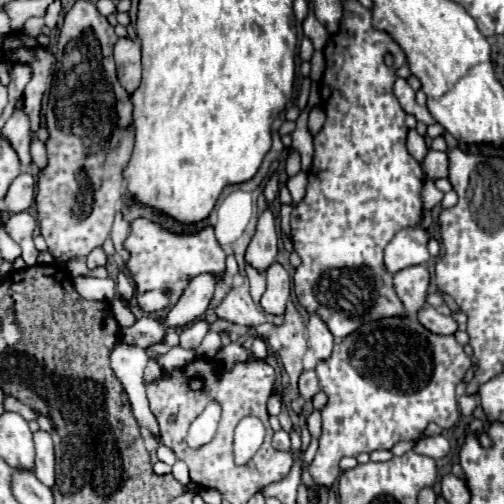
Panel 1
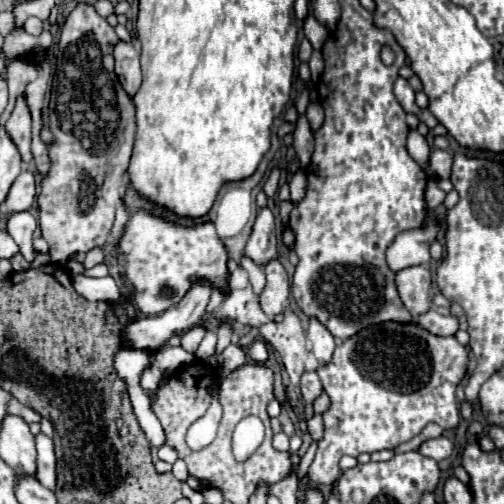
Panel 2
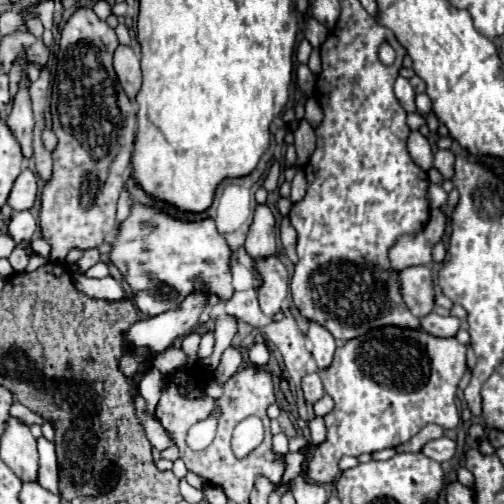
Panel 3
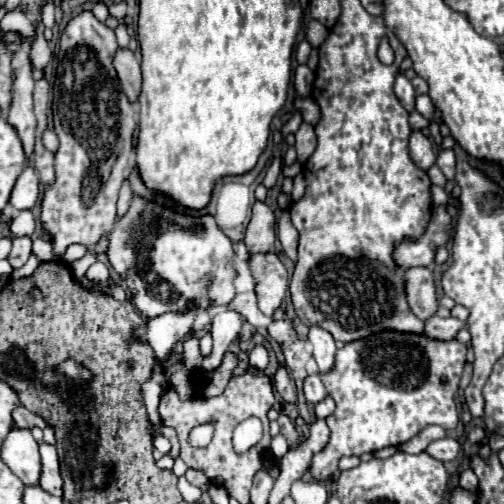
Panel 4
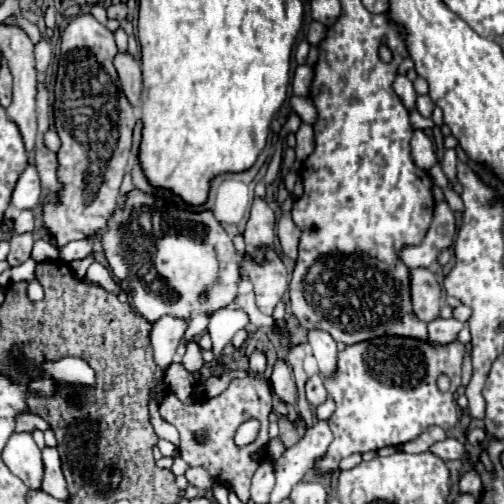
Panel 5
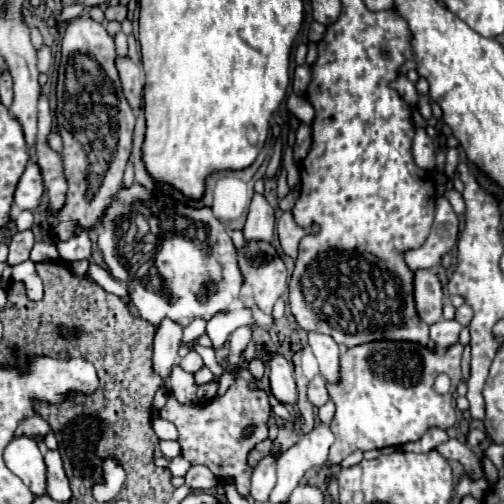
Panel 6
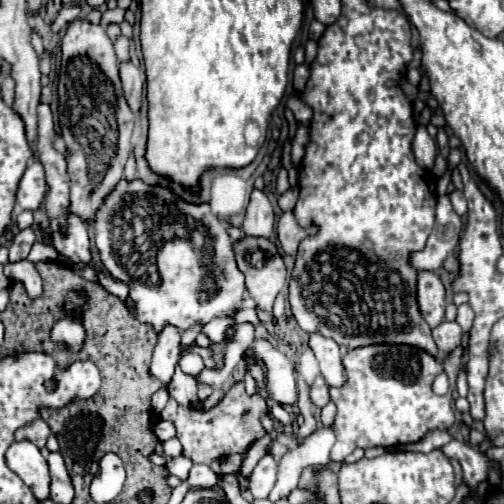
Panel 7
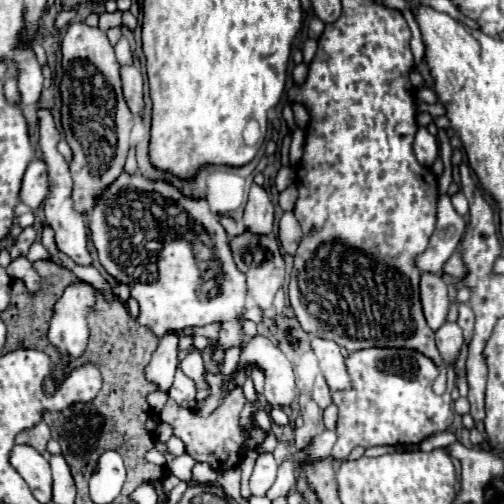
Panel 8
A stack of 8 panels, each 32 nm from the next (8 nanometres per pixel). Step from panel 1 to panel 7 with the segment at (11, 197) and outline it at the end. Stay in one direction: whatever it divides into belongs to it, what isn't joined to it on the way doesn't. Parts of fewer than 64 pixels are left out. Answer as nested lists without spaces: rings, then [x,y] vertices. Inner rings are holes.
[[[34,160],[28,164],[22,176],[22,182],[18,188],[18,204],[22,208],[36,210],[40,202],[44,200],[46,192],[48,192],[48,186],[46,186],[46,176],[44,176],[44,166],[38,160]]]

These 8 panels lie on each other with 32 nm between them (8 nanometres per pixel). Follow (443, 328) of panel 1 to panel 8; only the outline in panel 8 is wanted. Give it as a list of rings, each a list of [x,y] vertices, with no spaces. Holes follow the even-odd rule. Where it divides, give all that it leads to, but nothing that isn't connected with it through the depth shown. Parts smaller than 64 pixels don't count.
[[[446,322],[440,330],[436,330],[436,346],[444,358],[446,364],[456,364],[456,358],[462,348],[462,330],[458,324]]]

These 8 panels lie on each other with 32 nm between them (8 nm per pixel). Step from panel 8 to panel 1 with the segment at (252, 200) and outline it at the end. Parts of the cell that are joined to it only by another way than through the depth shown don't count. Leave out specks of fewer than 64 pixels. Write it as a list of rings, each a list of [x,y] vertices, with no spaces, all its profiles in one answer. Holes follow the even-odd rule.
[[[266,208],[260,216],[258,216],[258,224],[256,224],[256,232],[246,248],[246,260],[258,268],[260,272],[264,272],[274,260],[276,260],[276,252],[278,252],[278,236],[276,236],[275,217],[272,212]]]

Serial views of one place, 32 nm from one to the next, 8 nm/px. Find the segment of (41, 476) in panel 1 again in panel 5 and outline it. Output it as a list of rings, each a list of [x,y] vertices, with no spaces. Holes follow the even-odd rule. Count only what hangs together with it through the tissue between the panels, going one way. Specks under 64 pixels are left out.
[[[44,448],[42,460],[44,460],[44,470],[46,470],[44,482],[42,482],[44,492],[48,492],[50,496],[54,496],[58,500],[68,500],[68,488],[66,488],[66,480],[62,474],[58,450],[56,448]]]

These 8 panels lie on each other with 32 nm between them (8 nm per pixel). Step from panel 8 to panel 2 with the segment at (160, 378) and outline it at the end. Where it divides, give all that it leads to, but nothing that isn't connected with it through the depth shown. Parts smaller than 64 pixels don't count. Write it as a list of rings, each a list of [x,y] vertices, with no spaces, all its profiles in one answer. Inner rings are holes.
[[[202,280],[202,282],[196,282],[192,284],[192,288],[188,290],[188,294],[182,298],[182,302],[170,310],[166,310],[164,314],[156,314],[156,316],[144,316],[144,318],[138,318],[134,320],[132,324],[128,324],[128,328],[124,330],[124,338],[128,342],[128,346],[132,348],[142,348],[142,350],[160,350],[168,344],[168,340],[174,336],[174,334],[184,334],[188,332],[190,328],[198,326],[198,322],[202,320],[202,314],[206,310],[206,304],[210,300],[210,294],[212,294],[212,286]]]

